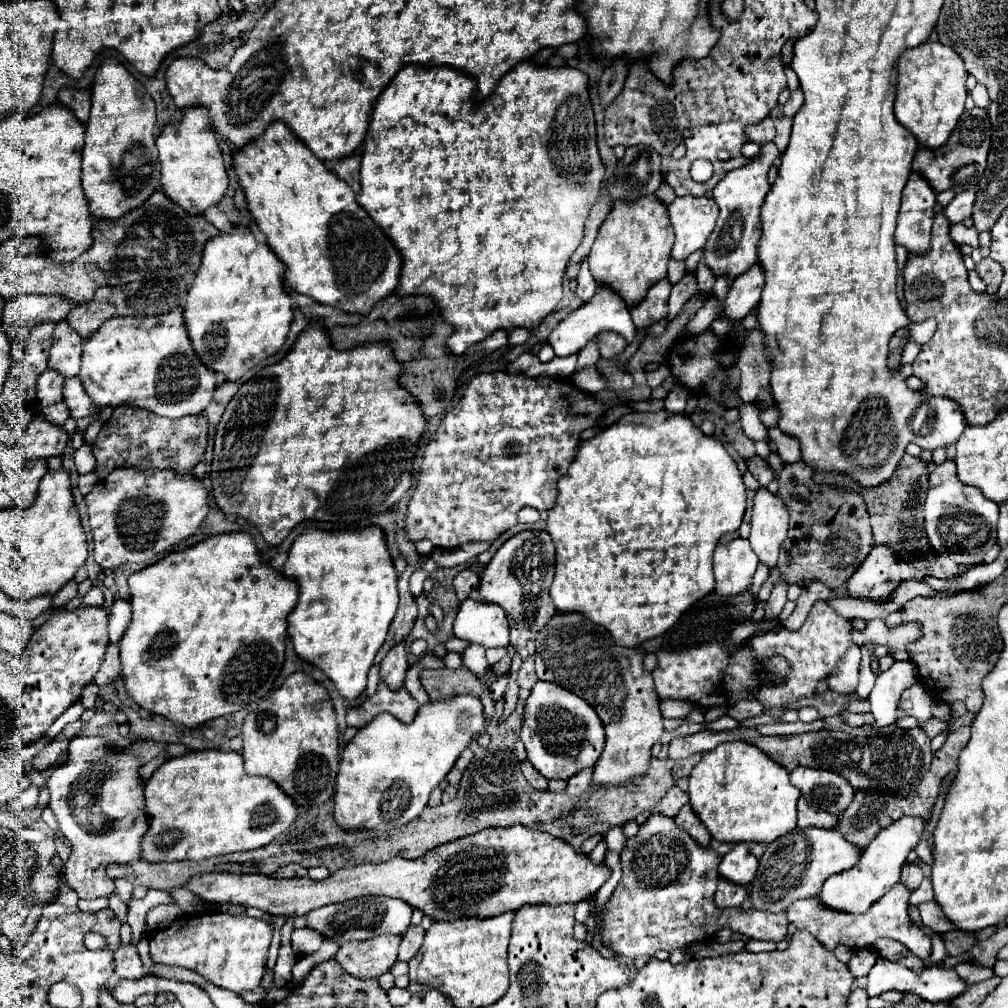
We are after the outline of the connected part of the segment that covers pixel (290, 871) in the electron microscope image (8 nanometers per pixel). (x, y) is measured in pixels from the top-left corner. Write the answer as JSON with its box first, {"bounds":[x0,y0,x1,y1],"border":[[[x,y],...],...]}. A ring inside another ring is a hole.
{"bounds":[274,863,308,877],"border":[[[290,863],[290,865],[280,867],[274,875],[276,875],[276,877],[304,877],[304,875],[308,875],[308,873],[306,873],[306,867],[298,865],[298,863]]]}

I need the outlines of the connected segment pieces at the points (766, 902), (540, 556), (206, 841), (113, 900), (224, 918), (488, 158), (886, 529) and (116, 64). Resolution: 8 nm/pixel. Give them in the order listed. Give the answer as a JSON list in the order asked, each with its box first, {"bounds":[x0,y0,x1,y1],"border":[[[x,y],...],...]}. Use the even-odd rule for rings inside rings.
[{"bounds":[752,827,862,913],"border":[[[796,827],[766,847],[752,881],[752,905],[754,909],[772,913],[786,911],[798,899],[816,897],[820,893],[820,885],[824,885],[830,875],[850,869],[860,861],[860,855],[862,849],[846,841],[838,829]]]},{"bounds":[478,531,556,631],"border":[[[522,531],[504,541],[504,545],[490,559],[486,569],[480,575],[478,593],[484,601],[504,607],[508,617],[516,625],[524,625],[530,631],[540,631],[550,617],[556,613],[556,607],[548,595],[548,589],[554,579],[554,543],[546,531]]]},{"bounds":[142,751,298,863],"border":[[[190,751],[182,757],[168,759],[158,767],[146,781],[146,815],[150,831],[142,841],[144,859],[152,863],[162,861],[182,861],[182,859],[208,859],[214,855],[226,855],[236,851],[250,851],[268,845],[276,835],[288,829],[298,817],[298,805],[268,777],[254,777],[244,771],[244,757],[236,751]],[[268,811],[274,815],[268,823]]]},{"bounds":[108,891,126,923],"border":[[[114,891],[114,893],[112,893],[108,899],[110,899],[110,907],[114,909],[116,917],[118,917],[118,919],[124,923],[124,921],[126,921],[126,903],[120,899],[120,895],[118,895],[116,891]]]},{"bounds":[150,911,272,993],"border":[[[222,911],[182,917],[166,929],[150,933],[150,957],[156,963],[186,967],[202,975],[208,983],[234,993],[256,989],[264,975],[272,927],[248,915],[230,915]]]},{"bounds":[358,61,604,355],"border":[[[522,61],[516,69],[510,69],[496,89],[478,101],[476,83],[472,77],[462,79],[462,71],[452,67],[422,67],[422,65],[404,65],[390,85],[382,91],[376,101],[368,135],[364,139],[362,169],[360,169],[362,191],[358,203],[368,209],[370,217],[384,229],[384,233],[400,249],[404,265],[400,275],[398,293],[424,293],[432,295],[442,309],[442,315],[448,323],[454,325],[454,335],[448,339],[448,349],[462,355],[470,345],[486,339],[496,329],[514,329],[538,325],[546,315],[550,315],[558,301],[562,299],[562,277],[570,255],[576,251],[584,237],[584,221],[590,207],[596,203],[600,187],[604,183],[604,164],[596,147],[596,121],[588,91],[588,75],[580,69],[570,67],[548,67],[534,65],[532,61]]]},{"bounds":[862,453,928,543],"border":[[[904,453],[902,465],[894,471],[894,475],[876,487],[862,487],[862,497],[866,501],[874,543],[890,543],[910,539],[910,537],[924,537],[924,523],[922,523],[922,505],[928,491],[928,469],[920,457],[912,457]]]},{"bounds":[82,57,160,217],"border":[[[108,57],[94,75],[92,109],[85,125],[82,151],[82,187],[94,217],[122,217],[124,213],[140,207],[160,185],[154,127],[156,111],[150,93],[118,59]]]}]

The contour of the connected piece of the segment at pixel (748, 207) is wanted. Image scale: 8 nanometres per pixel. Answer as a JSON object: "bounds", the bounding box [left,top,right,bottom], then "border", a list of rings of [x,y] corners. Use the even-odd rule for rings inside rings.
{"bounds":[702,141,778,277],"border":[[[768,141],[760,145],[758,157],[752,157],[746,165],[728,171],[726,177],[714,187],[714,201],[718,203],[720,217],[712,237],[704,245],[704,257],[702,257],[702,261],[714,271],[714,275],[728,273],[732,277],[738,277],[756,263],[758,259],[756,251],[760,241],[760,209],[770,189],[768,169],[772,167],[776,157],[778,157],[778,149],[774,141]]]}

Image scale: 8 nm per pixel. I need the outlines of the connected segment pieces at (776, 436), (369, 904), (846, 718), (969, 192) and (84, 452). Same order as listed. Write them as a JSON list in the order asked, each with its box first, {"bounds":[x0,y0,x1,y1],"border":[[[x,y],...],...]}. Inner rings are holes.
[{"bounds":[768,429,802,463],"border":[[[768,429],[770,431],[770,439],[776,443],[778,447],[778,455],[784,463],[794,463],[794,461],[802,461],[802,451],[800,451],[800,441],[794,435],[782,433],[780,429]]]},{"bounds":[308,897,412,939],"border":[[[358,897],[344,903],[324,905],[312,913],[308,913],[308,927],[324,933],[326,937],[336,939],[372,939],[374,935],[394,933],[402,935],[412,917],[412,907],[406,901],[396,901],[388,897]]]},{"bounds":[840,711,874,727],"border":[[[842,711],[842,713],[840,713],[840,719],[842,719],[846,725],[850,725],[850,727],[860,727],[860,725],[864,725],[864,723],[874,725],[874,717],[872,717],[870,713],[858,715],[858,713],[850,713],[850,711]]]},{"bounds":[944,189,976,223],"border":[[[966,189],[954,197],[954,201],[944,209],[944,215],[950,223],[962,223],[966,217],[972,217],[976,203],[976,189]]]},{"bounds":[74,445,96,473],"border":[[[82,445],[76,453],[74,453],[74,463],[76,463],[76,471],[78,473],[92,473],[96,469],[96,461],[92,457],[92,449],[90,445]]]}]

